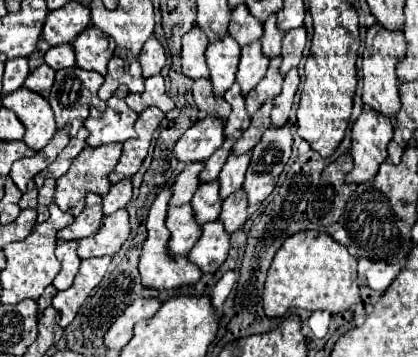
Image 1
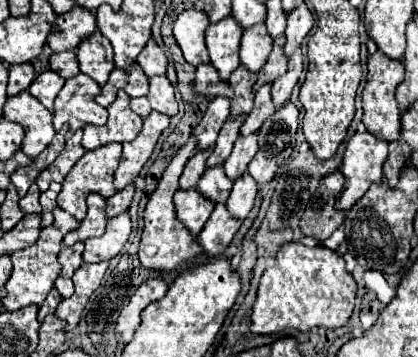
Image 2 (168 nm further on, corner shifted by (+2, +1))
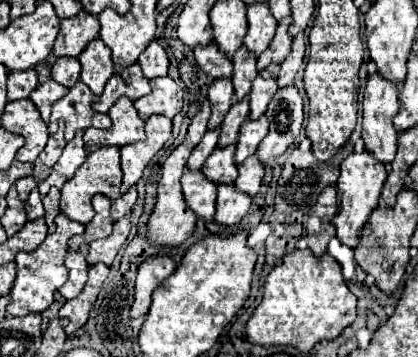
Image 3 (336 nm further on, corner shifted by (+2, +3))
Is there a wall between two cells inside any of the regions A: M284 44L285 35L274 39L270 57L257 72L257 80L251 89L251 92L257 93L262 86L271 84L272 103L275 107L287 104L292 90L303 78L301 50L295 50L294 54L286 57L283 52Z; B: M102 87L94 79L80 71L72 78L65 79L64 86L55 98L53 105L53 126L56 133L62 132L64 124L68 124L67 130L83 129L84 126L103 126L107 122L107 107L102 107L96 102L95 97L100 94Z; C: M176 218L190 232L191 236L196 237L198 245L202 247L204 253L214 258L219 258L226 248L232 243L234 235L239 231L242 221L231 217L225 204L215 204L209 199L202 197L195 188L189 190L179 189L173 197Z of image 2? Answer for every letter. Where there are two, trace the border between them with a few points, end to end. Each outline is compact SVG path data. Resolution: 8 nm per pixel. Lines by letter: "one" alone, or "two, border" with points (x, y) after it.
A: two, border (289, 57), (285, 72), (270, 83)
B: one
C: two, border (215, 204), (206, 221), (196, 237)

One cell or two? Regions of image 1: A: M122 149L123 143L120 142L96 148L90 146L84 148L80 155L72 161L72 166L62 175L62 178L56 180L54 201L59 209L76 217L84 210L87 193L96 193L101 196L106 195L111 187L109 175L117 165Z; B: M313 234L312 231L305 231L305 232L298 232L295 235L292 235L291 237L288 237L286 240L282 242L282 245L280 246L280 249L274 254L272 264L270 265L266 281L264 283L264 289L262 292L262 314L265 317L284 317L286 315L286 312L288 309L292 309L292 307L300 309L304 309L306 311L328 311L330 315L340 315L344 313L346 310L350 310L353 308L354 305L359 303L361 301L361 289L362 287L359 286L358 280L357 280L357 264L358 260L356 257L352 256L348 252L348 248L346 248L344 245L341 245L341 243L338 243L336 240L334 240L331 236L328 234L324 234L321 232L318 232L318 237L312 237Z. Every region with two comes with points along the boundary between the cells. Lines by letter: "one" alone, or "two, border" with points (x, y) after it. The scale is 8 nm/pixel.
A: one
B: one

